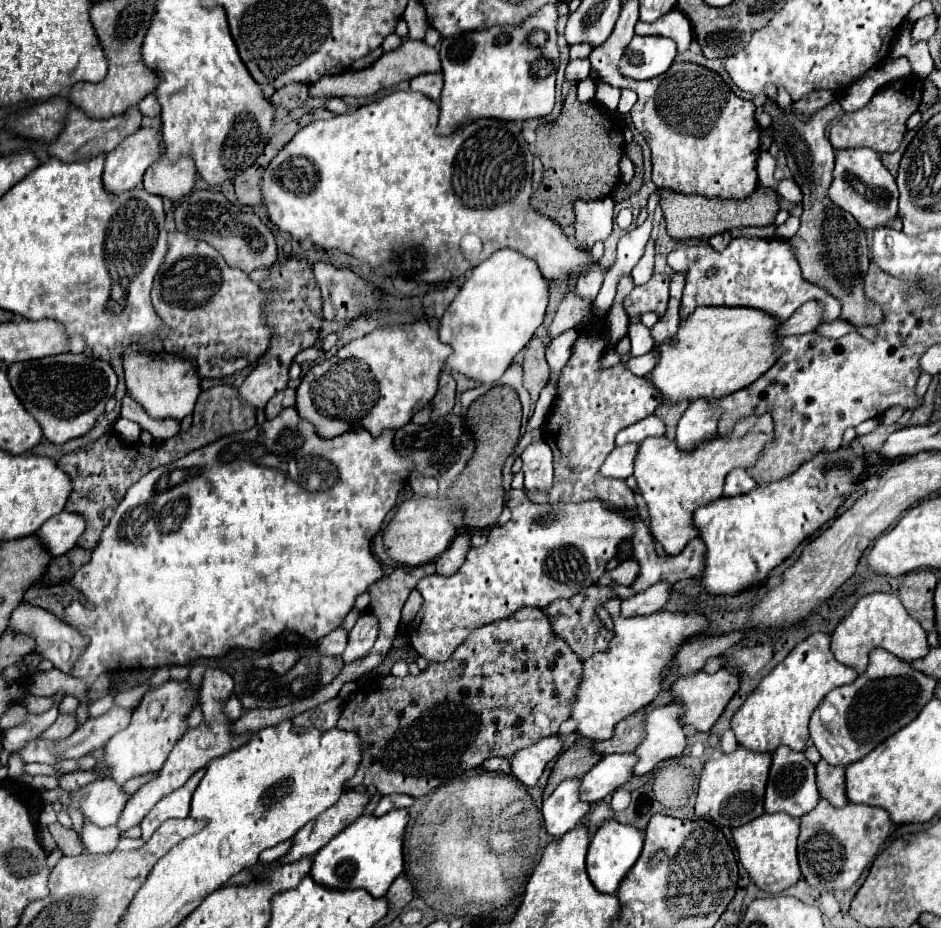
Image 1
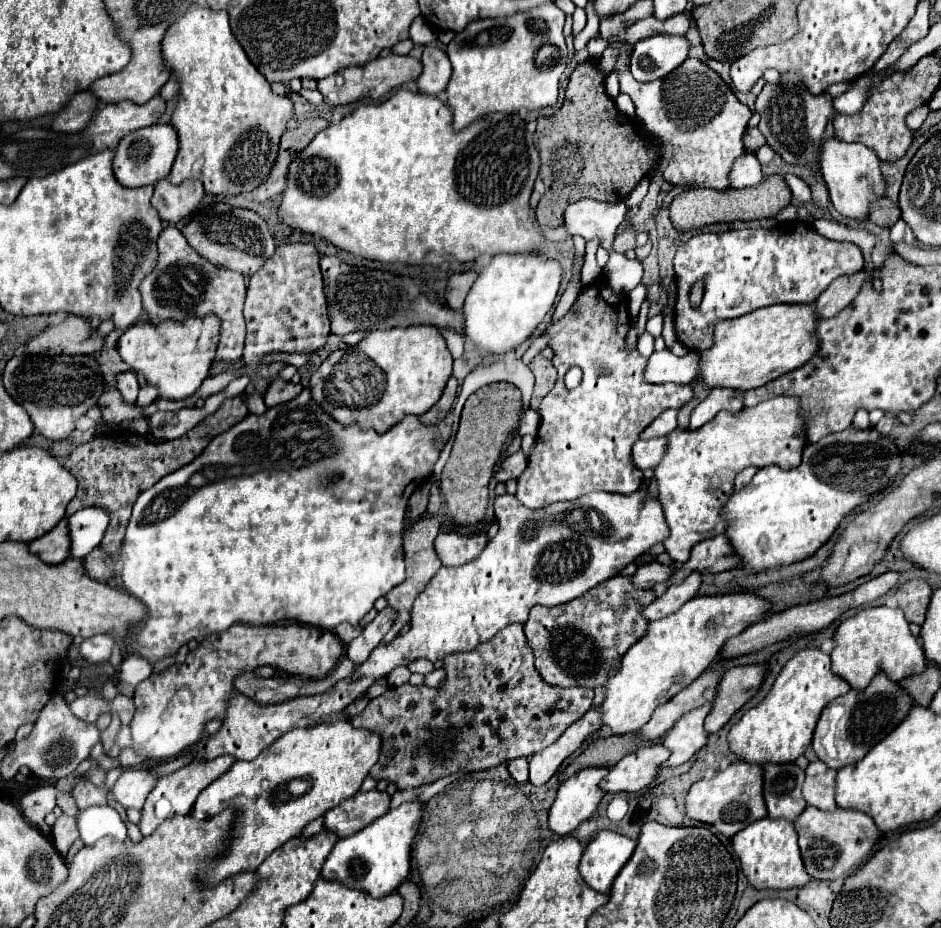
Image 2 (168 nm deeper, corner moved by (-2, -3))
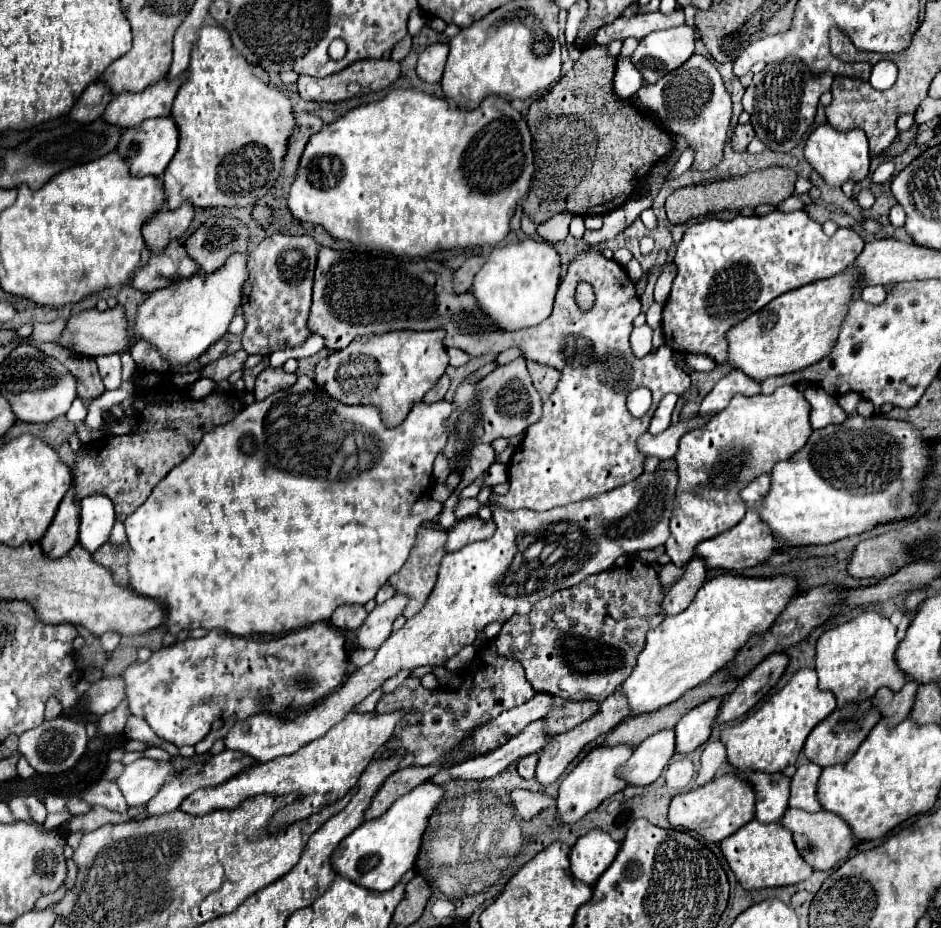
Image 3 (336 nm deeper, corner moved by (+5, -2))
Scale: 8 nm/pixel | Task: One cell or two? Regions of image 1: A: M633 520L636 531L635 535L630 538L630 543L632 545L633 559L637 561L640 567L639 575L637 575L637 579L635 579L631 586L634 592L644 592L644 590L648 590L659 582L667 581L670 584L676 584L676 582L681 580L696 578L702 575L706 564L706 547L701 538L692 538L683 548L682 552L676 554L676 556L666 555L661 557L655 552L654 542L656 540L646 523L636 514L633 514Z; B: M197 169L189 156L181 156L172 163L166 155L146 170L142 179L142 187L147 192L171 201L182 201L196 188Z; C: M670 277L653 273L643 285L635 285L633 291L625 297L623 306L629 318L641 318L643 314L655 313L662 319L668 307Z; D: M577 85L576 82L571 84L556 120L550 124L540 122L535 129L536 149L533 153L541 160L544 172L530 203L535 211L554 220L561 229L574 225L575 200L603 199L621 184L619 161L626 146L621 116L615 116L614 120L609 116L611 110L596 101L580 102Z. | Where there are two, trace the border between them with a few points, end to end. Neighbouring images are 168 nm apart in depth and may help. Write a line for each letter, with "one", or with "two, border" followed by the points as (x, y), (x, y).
A: one
B: one
C: one
D: one

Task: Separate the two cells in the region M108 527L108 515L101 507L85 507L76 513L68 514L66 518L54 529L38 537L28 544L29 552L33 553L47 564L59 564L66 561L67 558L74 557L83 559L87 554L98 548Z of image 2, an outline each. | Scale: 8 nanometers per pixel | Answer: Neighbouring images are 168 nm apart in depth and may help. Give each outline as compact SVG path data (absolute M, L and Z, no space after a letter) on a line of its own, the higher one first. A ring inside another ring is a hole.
M85 507L76 513L68 514L70 537L69 556L83 559L98 548L108 527L108 515L101 507Z
M62 520L48 533L28 544L29 552L47 564L59 564L69 558L70 537L67 520Z

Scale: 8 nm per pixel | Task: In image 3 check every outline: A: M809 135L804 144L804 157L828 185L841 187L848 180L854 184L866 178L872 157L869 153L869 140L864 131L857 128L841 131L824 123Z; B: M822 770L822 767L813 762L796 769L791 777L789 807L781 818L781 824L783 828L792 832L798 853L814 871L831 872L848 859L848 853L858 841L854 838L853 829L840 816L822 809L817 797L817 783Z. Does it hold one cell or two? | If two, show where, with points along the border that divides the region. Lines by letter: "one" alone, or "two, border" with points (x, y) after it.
A: one
B: two, border (788, 807), (796, 807), (811, 812), (822, 809)

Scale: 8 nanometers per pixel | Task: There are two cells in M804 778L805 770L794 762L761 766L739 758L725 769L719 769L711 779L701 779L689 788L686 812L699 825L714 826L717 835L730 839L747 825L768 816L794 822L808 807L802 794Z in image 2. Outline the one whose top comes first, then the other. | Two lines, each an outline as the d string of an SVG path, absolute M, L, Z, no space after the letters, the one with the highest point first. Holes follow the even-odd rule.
M739 758L725 769L719 769L711 779L701 779L689 788L685 802L687 815L699 825L714 826L717 835L731 839L747 825L768 817L763 786L763 767Z
M766 763L763 796L770 819L797 821L808 807L804 801L802 787L805 770L796 763Z

